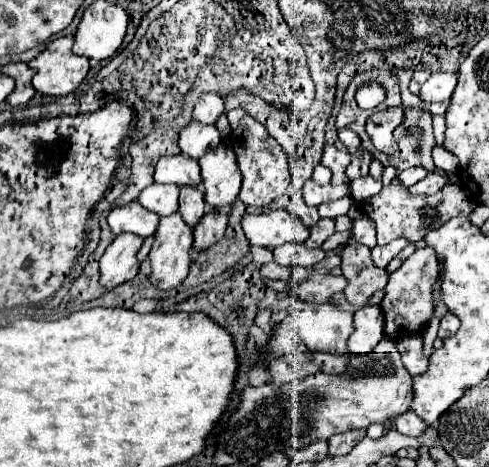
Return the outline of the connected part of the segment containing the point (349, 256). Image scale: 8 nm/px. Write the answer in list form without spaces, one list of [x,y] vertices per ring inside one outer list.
[[[354,239],[342,251],[340,263],[342,275],[348,277],[348,289],[344,289],[346,299],[356,307],[366,307],[372,295],[378,289],[384,289],[388,281],[388,271],[378,269],[370,257],[370,249],[366,245],[356,243]]]

